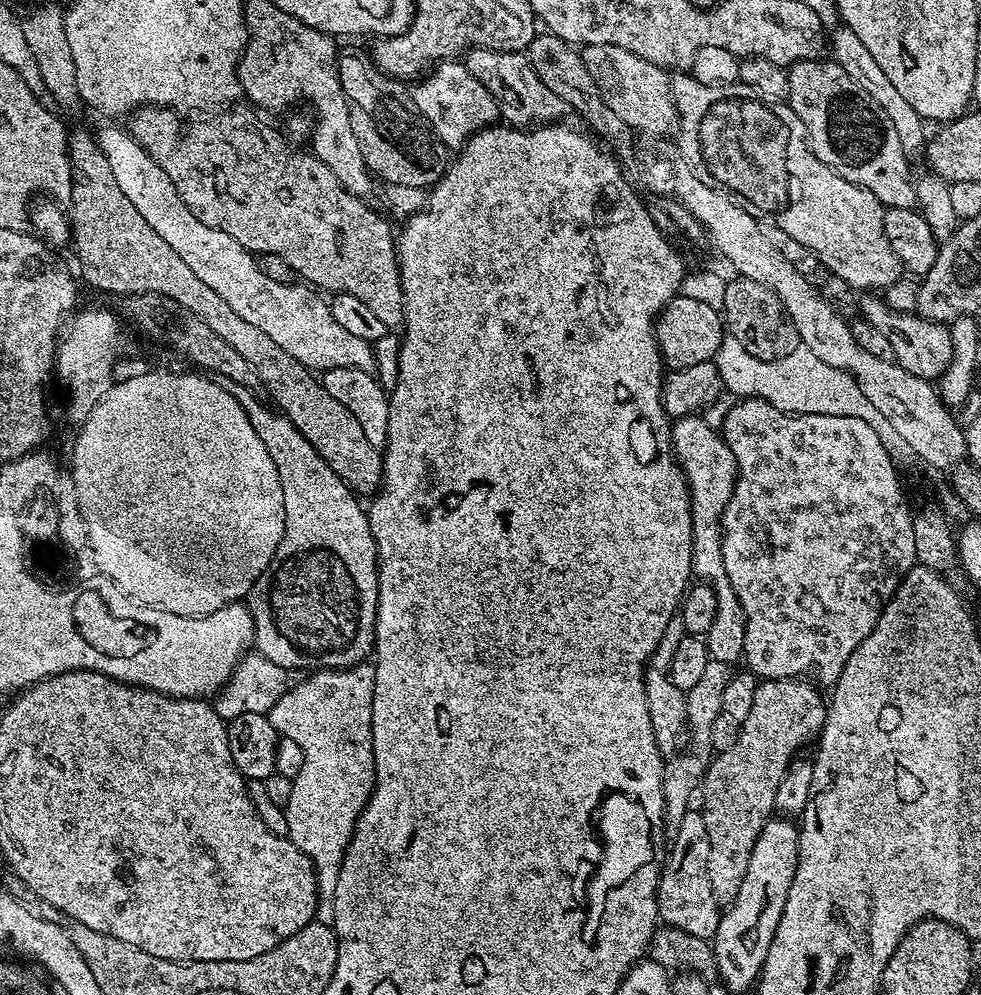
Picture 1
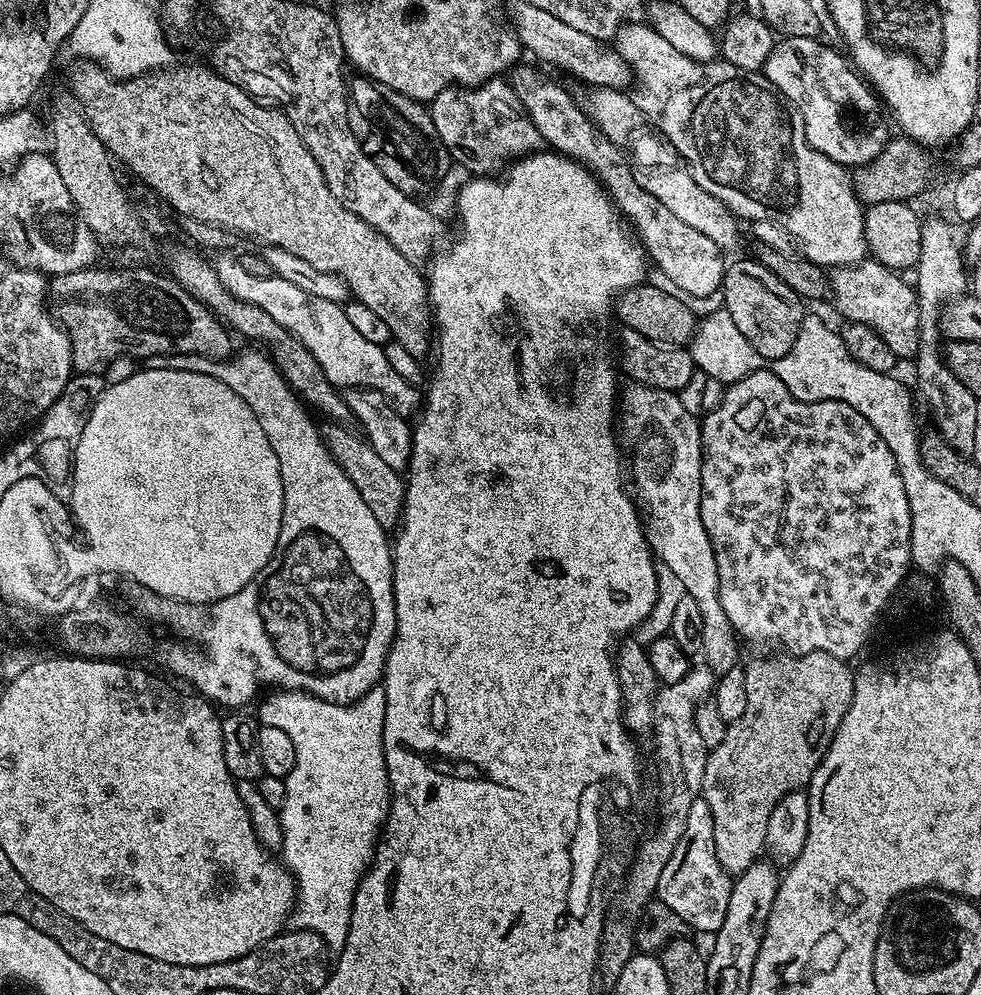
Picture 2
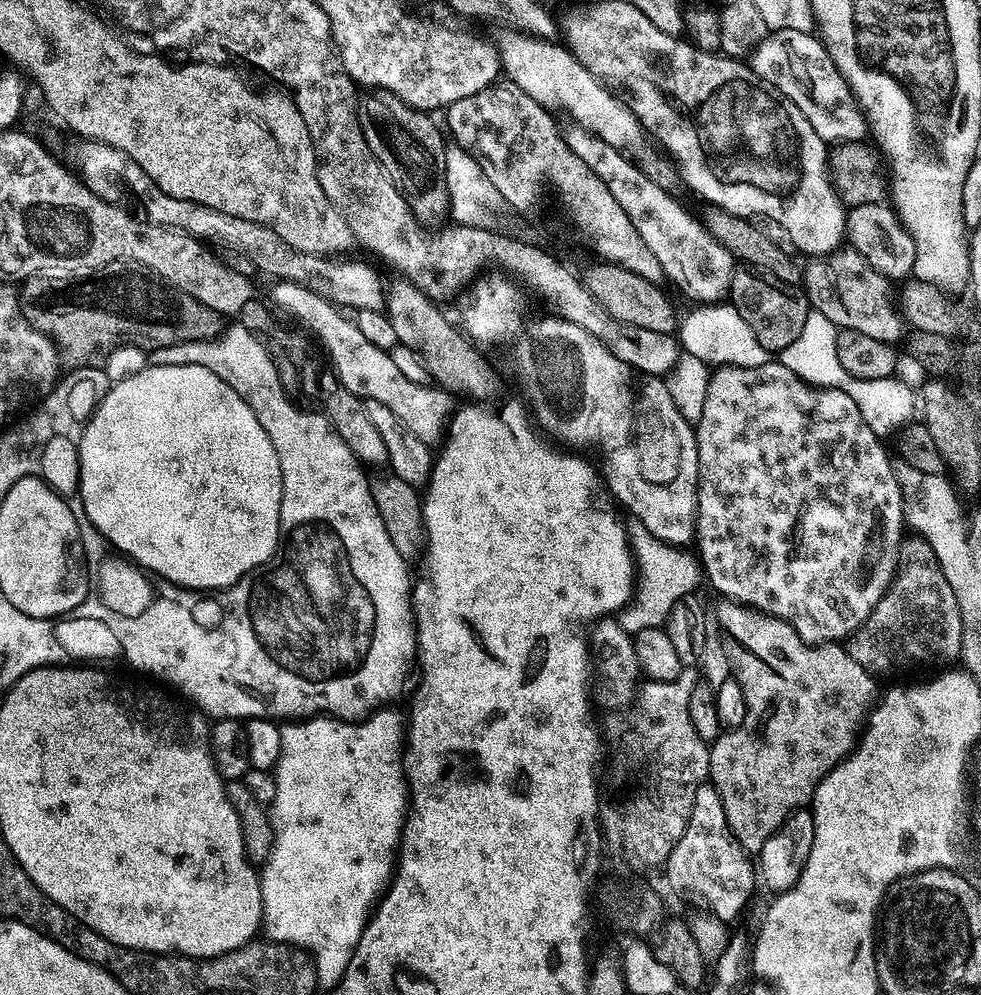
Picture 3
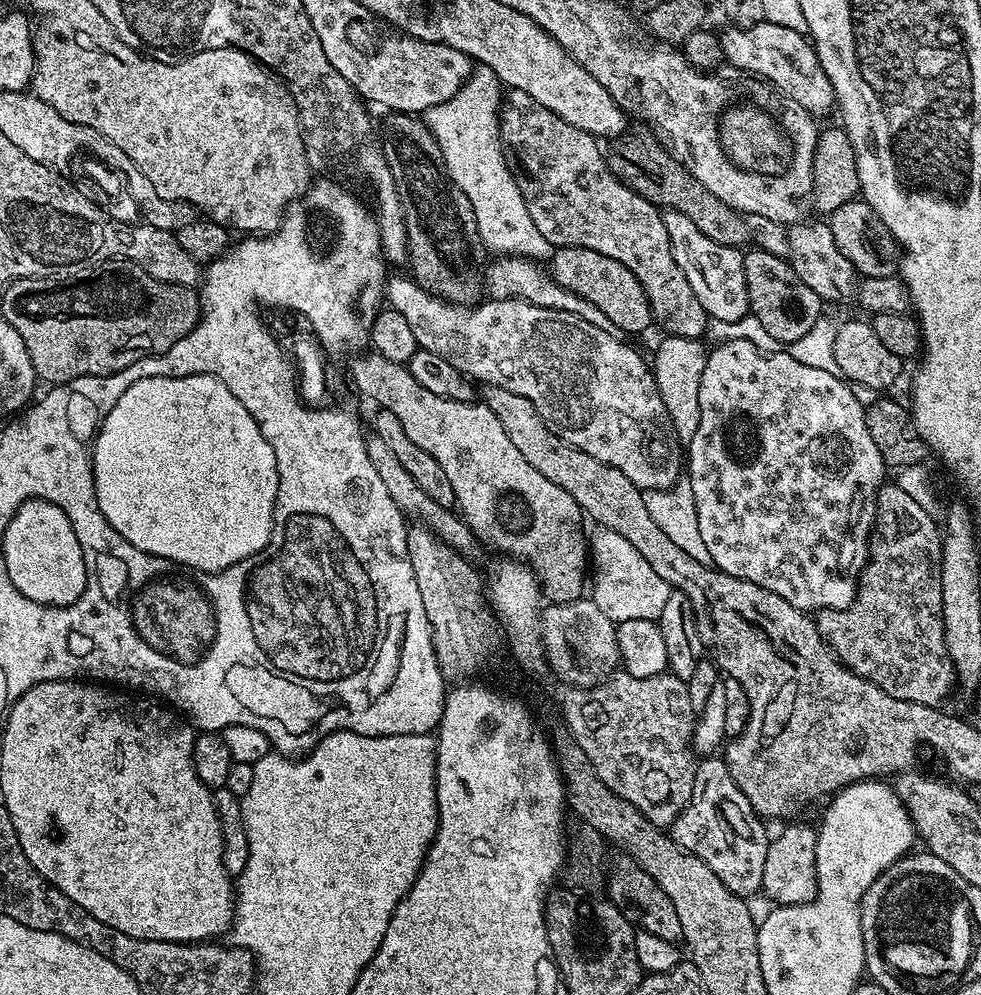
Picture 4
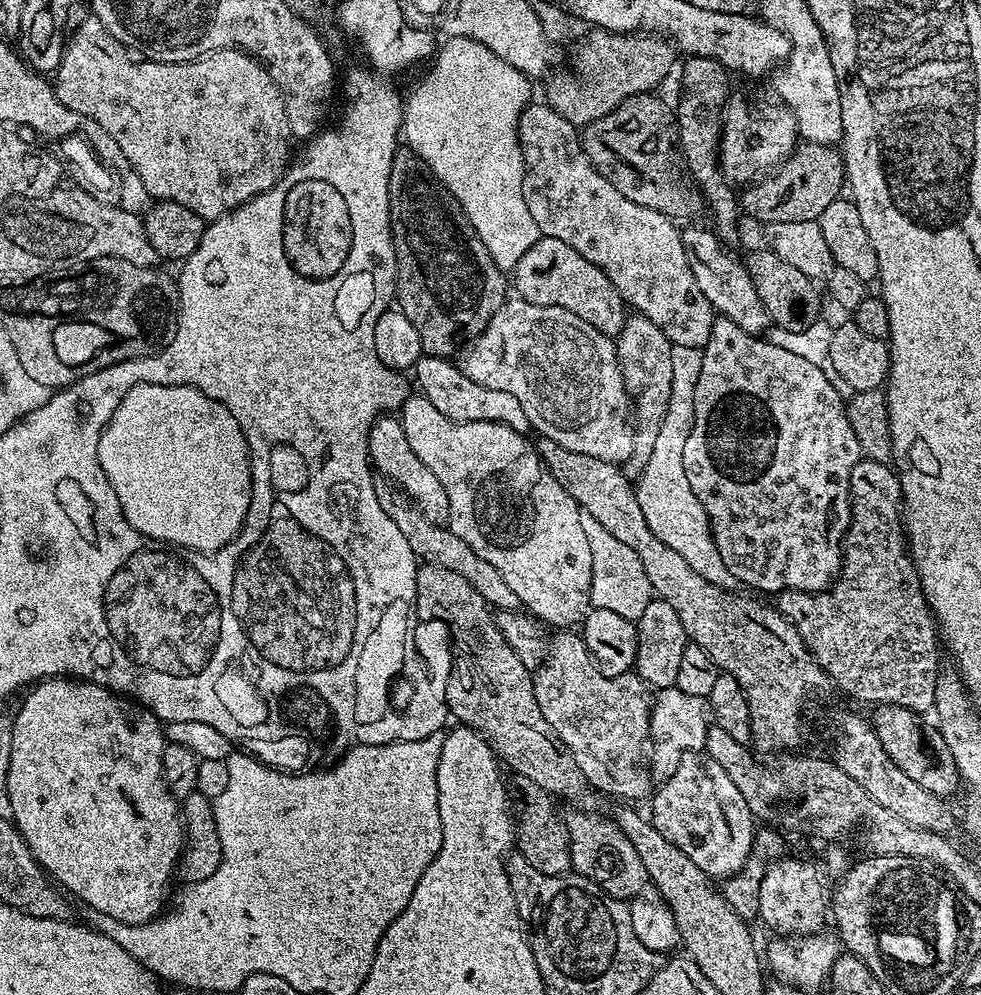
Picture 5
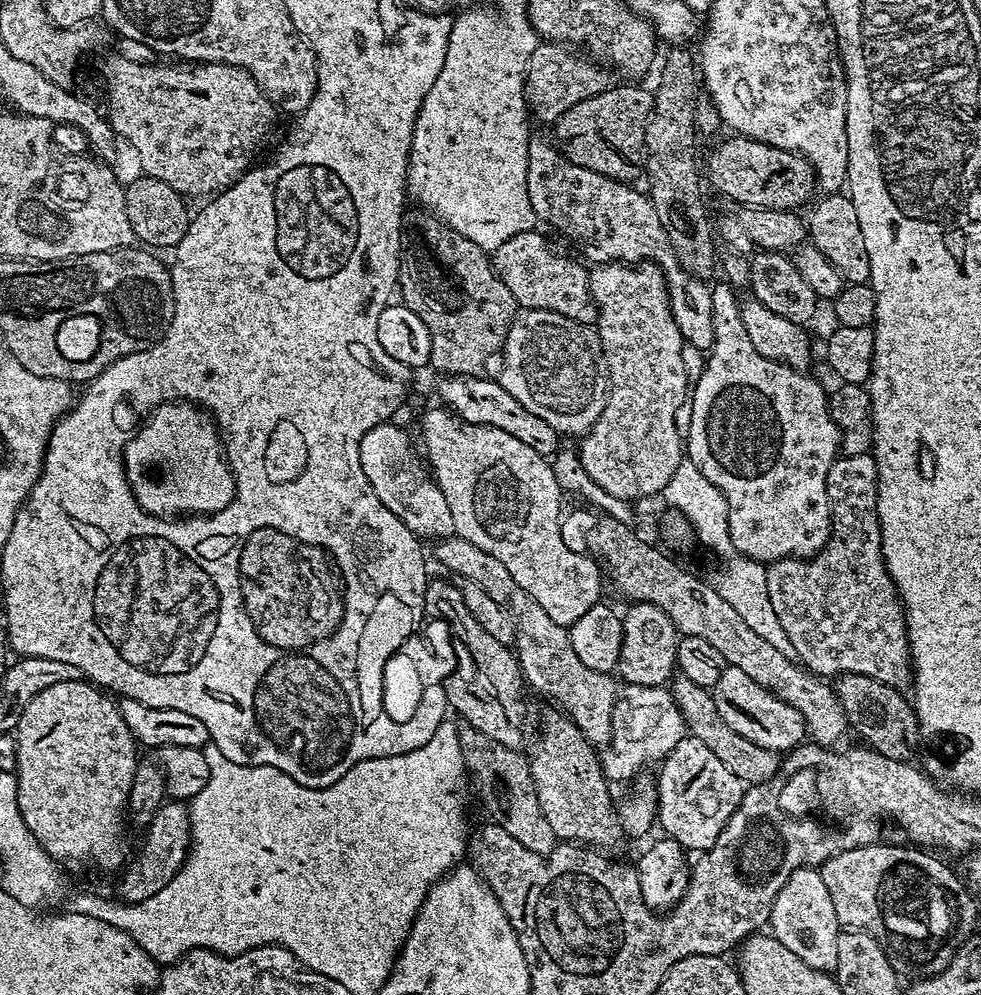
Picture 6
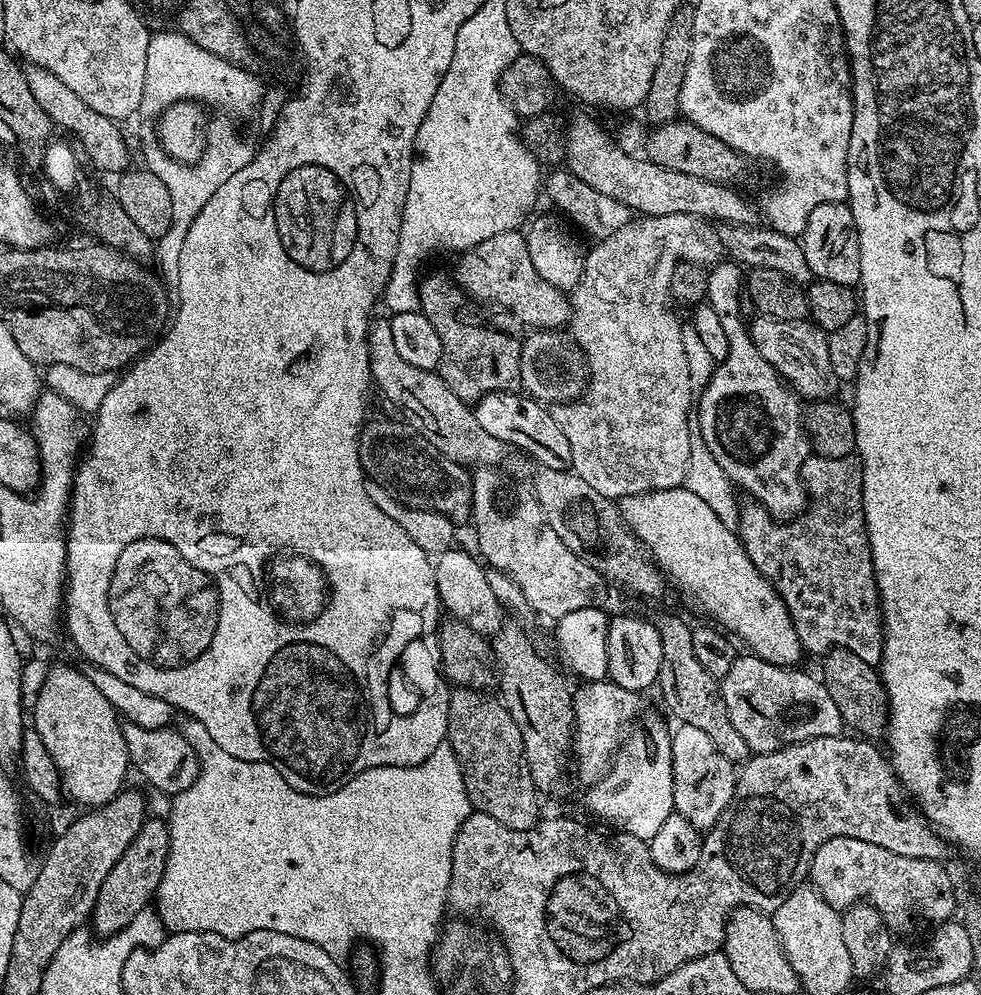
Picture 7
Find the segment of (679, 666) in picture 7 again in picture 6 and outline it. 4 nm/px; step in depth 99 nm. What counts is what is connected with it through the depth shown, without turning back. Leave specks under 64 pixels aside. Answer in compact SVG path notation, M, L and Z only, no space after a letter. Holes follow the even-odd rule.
M677 675L671 681L670 691L681 710L687 731L694 738L698 738L698 742L703 742L722 761L722 766L730 770L730 774L744 781L745 785L755 786L767 784L773 776L779 773L782 767L781 757L777 753L742 738L742 734L738 734L731 726L726 726L726 722L722 722L722 714L718 714L718 706L714 706L714 698L709 689L694 686L690 678Z

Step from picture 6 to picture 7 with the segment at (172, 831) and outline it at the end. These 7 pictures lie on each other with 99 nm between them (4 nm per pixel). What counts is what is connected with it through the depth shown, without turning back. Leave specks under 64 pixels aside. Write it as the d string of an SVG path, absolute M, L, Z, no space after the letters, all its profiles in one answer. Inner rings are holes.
M145 819L142 830L134 834L134 842L126 846L126 854L122 854L122 858L114 862L110 874L106 874L106 882L102 882L102 890L98 890L94 915L90 920L97 937L113 936L153 903L158 886L164 877L167 857L167 823L163 819Z

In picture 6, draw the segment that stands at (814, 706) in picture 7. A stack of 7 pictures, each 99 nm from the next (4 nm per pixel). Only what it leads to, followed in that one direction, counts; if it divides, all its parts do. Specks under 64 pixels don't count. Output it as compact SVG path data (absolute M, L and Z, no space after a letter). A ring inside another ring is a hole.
M725 667L722 678L718 678L715 688L711 689L714 706L722 714L722 722L731 726L742 738L762 746L777 754L787 753L805 739L806 729L800 712L794 710L785 700L779 700L769 688L763 688L746 670Z

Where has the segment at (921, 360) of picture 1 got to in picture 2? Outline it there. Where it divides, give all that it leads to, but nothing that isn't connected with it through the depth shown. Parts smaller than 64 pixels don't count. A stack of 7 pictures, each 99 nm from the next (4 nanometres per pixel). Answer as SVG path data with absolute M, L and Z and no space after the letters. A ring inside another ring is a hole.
M865 258L858 264L850 264L846 268L837 268L830 276L830 300L836 303L836 308L845 317L845 321L854 324L865 324L876 331L894 350L898 358L915 357L919 348L919 302L917 300L917 289L911 283L903 280L899 271L882 266L878 261Z

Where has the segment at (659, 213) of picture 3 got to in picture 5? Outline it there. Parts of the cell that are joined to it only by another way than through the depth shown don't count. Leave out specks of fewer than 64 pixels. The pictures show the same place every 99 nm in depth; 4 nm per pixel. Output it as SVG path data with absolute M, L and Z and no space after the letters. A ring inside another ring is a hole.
M700 226L685 227L682 235L690 270L694 274L694 282L698 282L698 290L706 294L713 309L723 319L734 322L734 326L742 326L742 330L747 332L760 334L762 331L763 333L770 324L768 311L762 306L762 298L758 298L758 290L754 290L754 282L750 278L747 267L741 261L739 264L732 257L733 253L721 244L715 231L707 227L706 229L696 227Z

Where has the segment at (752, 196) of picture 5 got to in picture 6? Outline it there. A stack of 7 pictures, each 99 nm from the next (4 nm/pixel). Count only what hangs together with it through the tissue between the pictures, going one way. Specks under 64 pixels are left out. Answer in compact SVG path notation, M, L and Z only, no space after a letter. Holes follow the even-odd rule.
M731 138L732 140L724 140L720 144L720 148L716 148L708 156L708 176L706 172L706 180L713 184L722 195L728 200L733 200L736 206L743 206L746 208L761 208L762 210L776 210L778 212L790 212L799 209L799 204L804 204L808 200L808 195L811 194L812 188L814 192L814 173L811 165L801 156L795 153L786 152L781 148L771 148L768 144L760 144L757 140L750 140L747 138Z

